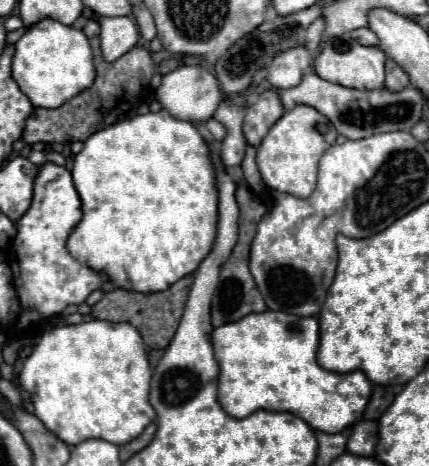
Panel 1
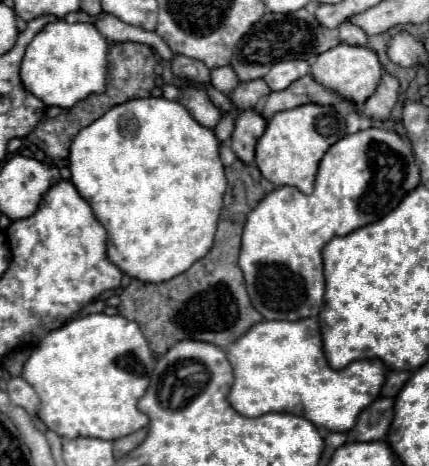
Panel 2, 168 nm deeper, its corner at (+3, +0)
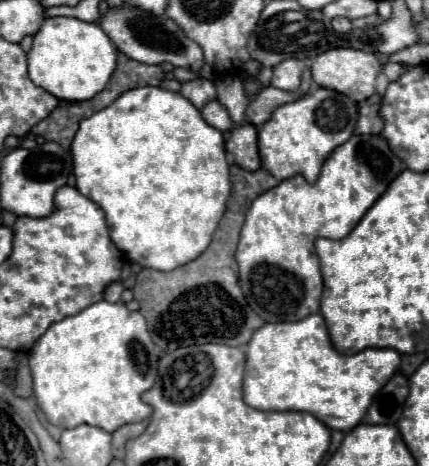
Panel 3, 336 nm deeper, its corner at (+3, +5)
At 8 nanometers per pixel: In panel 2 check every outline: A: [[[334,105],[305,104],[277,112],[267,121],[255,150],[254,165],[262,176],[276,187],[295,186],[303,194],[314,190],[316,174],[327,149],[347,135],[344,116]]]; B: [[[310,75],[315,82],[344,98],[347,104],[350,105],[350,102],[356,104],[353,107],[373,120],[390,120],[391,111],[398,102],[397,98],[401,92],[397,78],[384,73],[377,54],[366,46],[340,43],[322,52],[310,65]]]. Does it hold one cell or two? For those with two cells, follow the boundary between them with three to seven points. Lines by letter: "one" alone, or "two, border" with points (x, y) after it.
A: one
B: two, border (384, 73), (374, 92), (359, 108)

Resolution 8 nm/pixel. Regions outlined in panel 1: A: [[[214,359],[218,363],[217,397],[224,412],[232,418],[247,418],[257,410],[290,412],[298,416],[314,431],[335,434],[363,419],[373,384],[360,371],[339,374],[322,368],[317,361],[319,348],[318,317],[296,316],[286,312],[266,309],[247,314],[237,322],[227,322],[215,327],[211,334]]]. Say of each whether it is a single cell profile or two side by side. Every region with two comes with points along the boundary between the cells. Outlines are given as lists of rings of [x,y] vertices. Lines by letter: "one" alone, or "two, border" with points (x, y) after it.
A: one

